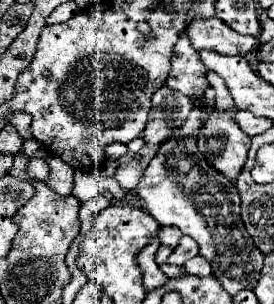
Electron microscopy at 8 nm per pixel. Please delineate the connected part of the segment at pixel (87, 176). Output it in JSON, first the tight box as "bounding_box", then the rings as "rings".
{"bounding_box":[73,170,127,202],"rings":[[[93,170],[93,172],[75,172],[75,188],[73,196],[79,202],[89,202],[101,194],[101,190],[109,190],[115,200],[123,200],[127,196],[125,190],[115,182],[113,176],[105,176],[103,170]]]}

